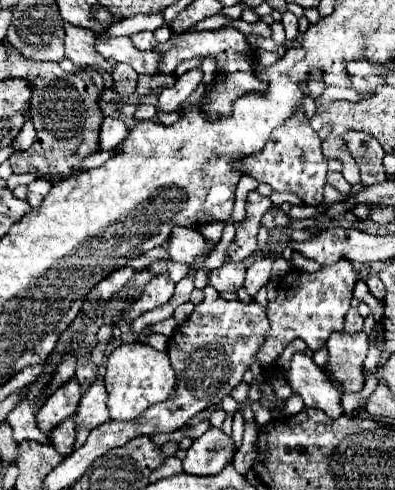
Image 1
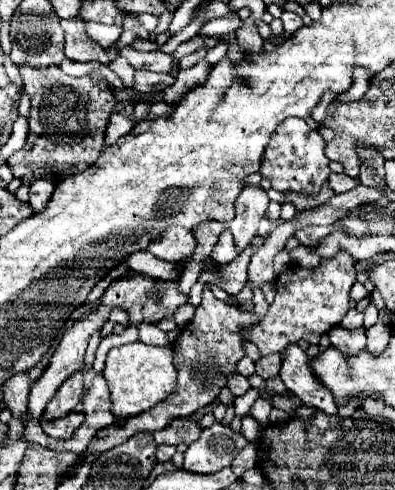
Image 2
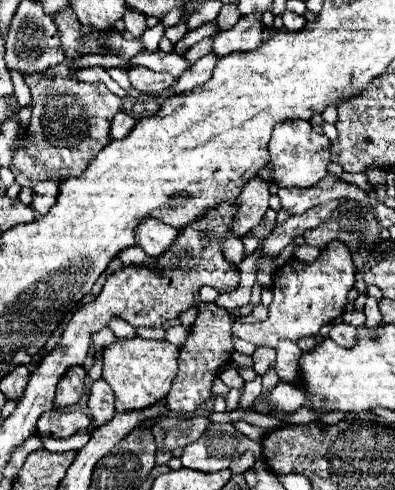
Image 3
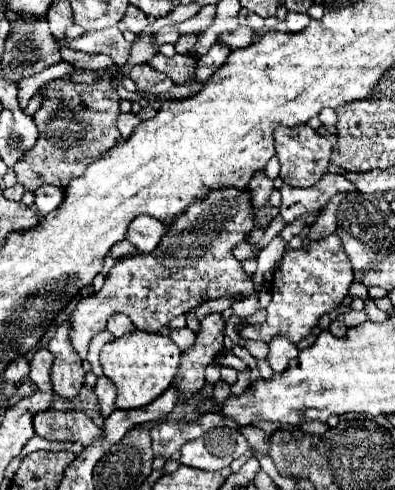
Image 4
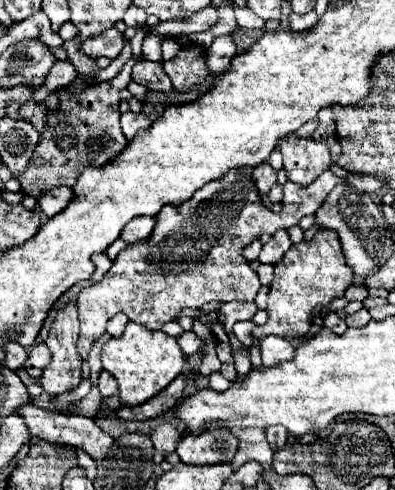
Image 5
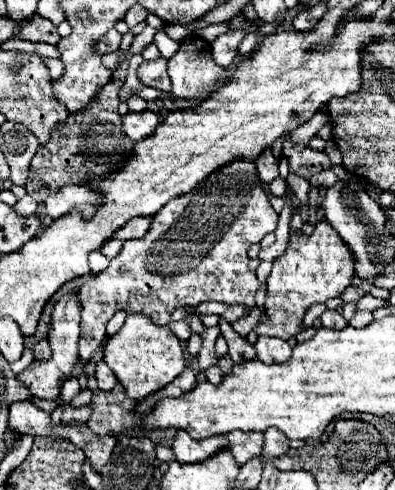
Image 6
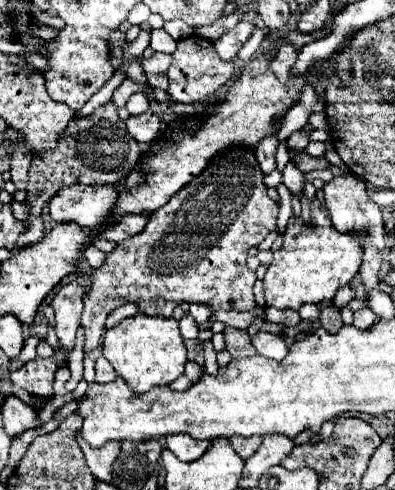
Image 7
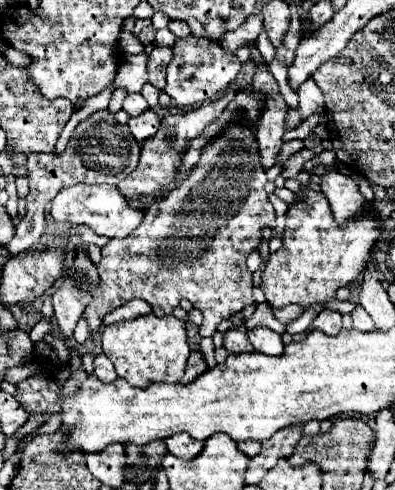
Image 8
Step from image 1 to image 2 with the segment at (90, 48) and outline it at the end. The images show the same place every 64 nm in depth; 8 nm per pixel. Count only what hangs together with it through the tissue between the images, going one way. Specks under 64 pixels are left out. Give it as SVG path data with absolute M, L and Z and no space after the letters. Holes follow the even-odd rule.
M62 20L66 32L66 56L74 62L96 60L100 64L110 64L116 54L114 50L104 50L94 38L88 36L86 24L82 20Z

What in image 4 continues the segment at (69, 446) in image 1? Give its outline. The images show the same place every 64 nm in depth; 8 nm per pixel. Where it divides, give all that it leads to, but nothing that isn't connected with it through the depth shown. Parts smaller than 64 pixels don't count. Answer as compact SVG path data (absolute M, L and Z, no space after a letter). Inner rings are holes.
M46 410L34 416L34 430L46 440L58 442L80 442L90 446L94 438L102 436L102 430L84 414L84 412L58 412Z

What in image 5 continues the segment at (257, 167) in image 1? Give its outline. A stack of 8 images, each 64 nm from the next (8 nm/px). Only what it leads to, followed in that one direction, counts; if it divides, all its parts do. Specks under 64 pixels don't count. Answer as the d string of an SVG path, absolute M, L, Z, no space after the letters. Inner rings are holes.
M286 134L278 142L280 152L284 156L284 170L286 178L298 186L308 186L312 184L324 170L330 168L330 150L326 142L318 142L312 136L298 136L298 134Z

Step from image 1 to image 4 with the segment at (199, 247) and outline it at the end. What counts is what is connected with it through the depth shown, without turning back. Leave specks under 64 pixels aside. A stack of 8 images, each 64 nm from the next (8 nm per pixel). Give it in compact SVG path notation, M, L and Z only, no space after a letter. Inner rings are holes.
M138 216L138 220L134 220L128 228L128 240L138 246L140 252L154 252L164 232L168 232L168 224L152 216Z

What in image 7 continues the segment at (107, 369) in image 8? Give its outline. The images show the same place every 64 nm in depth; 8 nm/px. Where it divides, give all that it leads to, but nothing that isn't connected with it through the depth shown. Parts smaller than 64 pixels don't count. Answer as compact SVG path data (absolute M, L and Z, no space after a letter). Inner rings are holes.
M100 356L96 360L96 382L108 384L108 382L114 382L114 380L116 380L116 372L114 372L112 364L104 356Z

